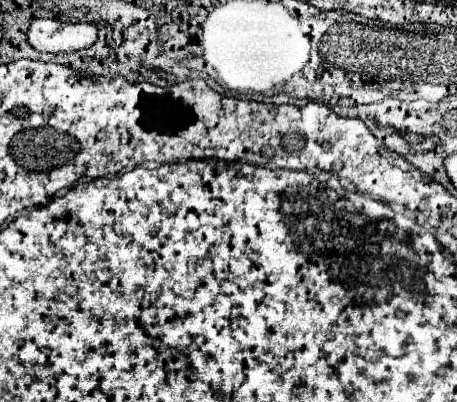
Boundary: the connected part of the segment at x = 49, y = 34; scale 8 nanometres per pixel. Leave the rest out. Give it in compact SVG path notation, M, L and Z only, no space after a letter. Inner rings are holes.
M33 19L27 31L27 41L37 51L61 53L79 51L93 45L97 29L91 23L63 23L57 19Z

